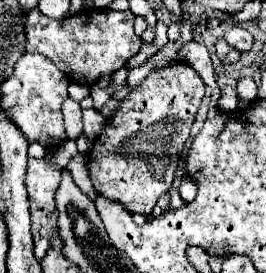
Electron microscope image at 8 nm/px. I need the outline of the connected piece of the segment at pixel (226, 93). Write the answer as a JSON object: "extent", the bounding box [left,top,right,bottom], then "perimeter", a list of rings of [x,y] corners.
{"extent":[218,86,238,112],"perimeter":[[[227,86],[221,89],[218,108],[224,110],[224,112],[234,112],[236,110],[236,104],[238,104],[238,98],[236,98],[234,88]]]}

